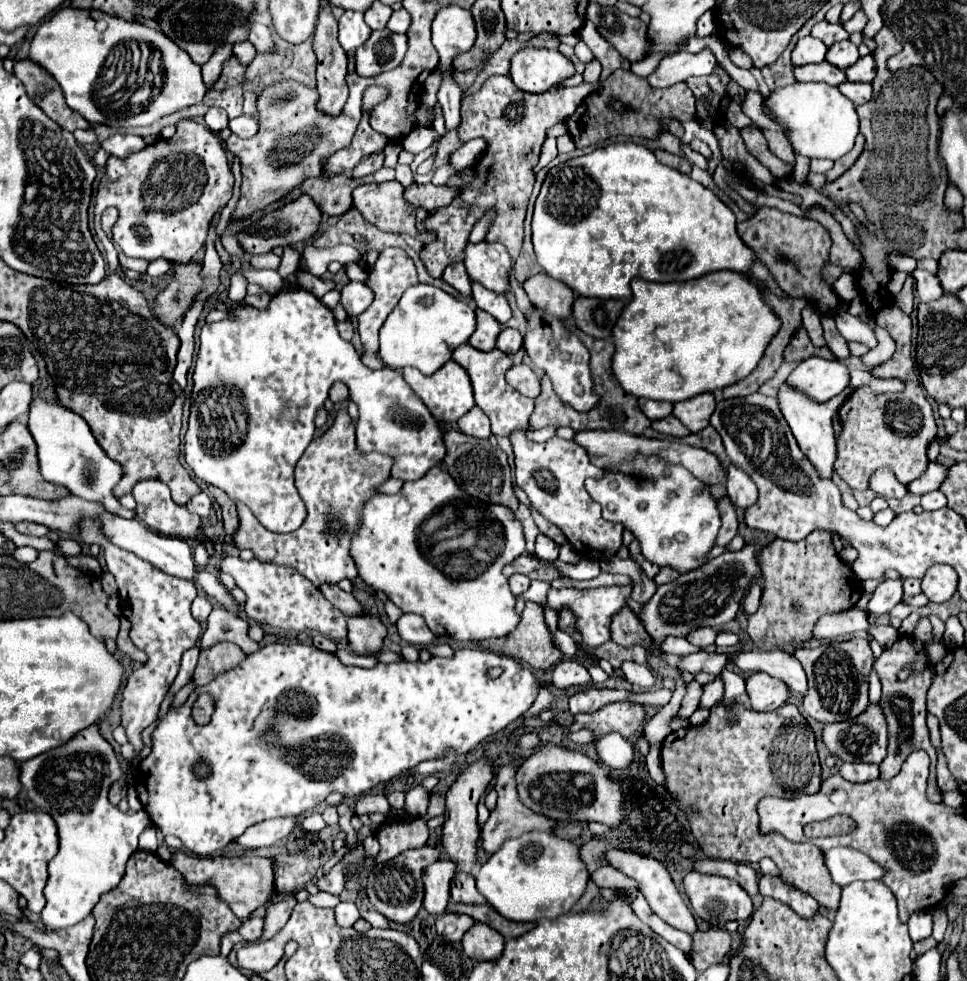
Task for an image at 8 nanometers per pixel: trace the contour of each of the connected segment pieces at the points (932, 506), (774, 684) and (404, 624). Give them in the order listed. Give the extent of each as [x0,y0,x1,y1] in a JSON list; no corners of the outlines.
[[921,490,947,512],[747,672,791,712],[395,614,435,646]]

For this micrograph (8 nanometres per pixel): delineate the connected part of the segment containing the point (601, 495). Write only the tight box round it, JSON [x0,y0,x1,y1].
[585,454,721,574]

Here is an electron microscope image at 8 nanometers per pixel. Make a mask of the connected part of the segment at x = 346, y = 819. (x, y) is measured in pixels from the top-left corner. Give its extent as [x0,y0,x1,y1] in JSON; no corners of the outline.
[337,803,357,844]

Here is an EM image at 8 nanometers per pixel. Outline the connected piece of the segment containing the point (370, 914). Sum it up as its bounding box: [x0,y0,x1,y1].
[361,910,389,928]

